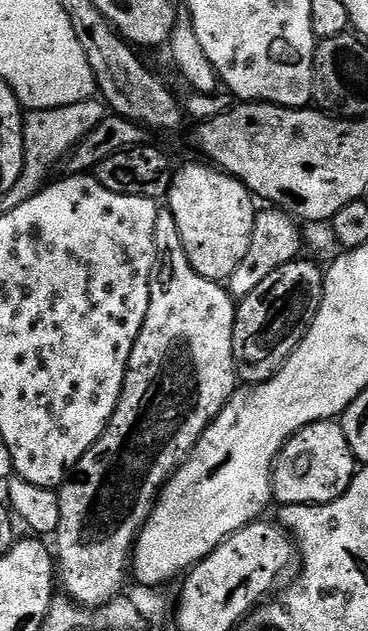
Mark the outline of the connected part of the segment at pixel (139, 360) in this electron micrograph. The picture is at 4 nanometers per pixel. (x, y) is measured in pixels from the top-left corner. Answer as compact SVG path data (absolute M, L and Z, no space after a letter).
M169 209L159 210L156 217L156 233L154 234L154 268L150 278L148 317L144 317L144 325L136 337L136 345L130 354L128 369L126 370L118 404L108 421L108 425L104 429L104 433L95 441L92 449L88 449L84 453L84 457L80 457L80 461L76 464L73 471L70 472L68 478L63 481L61 487L57 488L56 491L60 509L59 527L56 532L56 539L58 539L58 551L56 547L56 575L60 580L61 590L63 587L67 591L63 592L73 602L81 605L83 608L91 609L90 607L94 607L93 609L101 609L106 604L111 603L113 599L117 599L123 594L122 586L125 585L126 575L128 579L128 572L132 567L134 543L137 541L138 534L141 533L142 527L146 523L146 518L150 515L150 511L158 499L158 492L162 490L166 480L174 474L174 470L184 462L186 456L189 455L196 445L198 438L204 433L204 429L208 429L210 422L225 409L226 402L231 399L236 388L239 386L238 370L234 364L235 310L236 300L221 282L209 279L208 277L200 277L200 273L196 273L196 269L192 269L192 265L184 253L180 229L176 229L176 217L172 217Z

